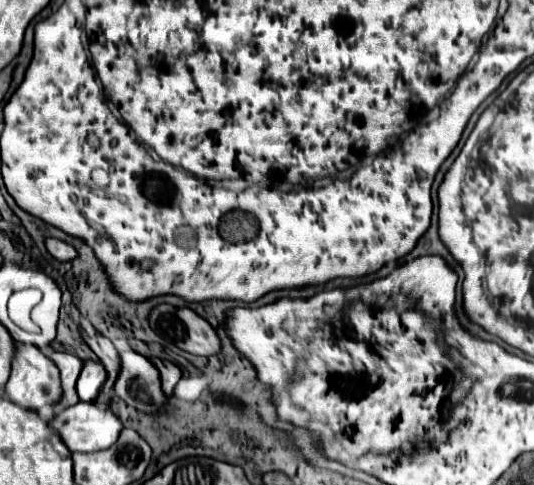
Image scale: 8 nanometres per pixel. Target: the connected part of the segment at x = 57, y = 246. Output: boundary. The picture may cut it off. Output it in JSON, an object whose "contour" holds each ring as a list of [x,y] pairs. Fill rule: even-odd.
{"contour":[[[47,237],[47,239],[45,239],[45,247],[47,247],[47,251],[49,251],[57,261],[71,261],[71,259],[77,255],[77,251],[75,251],[71,245],[67,245],[67,243],[59,241],[59,239]]]}

